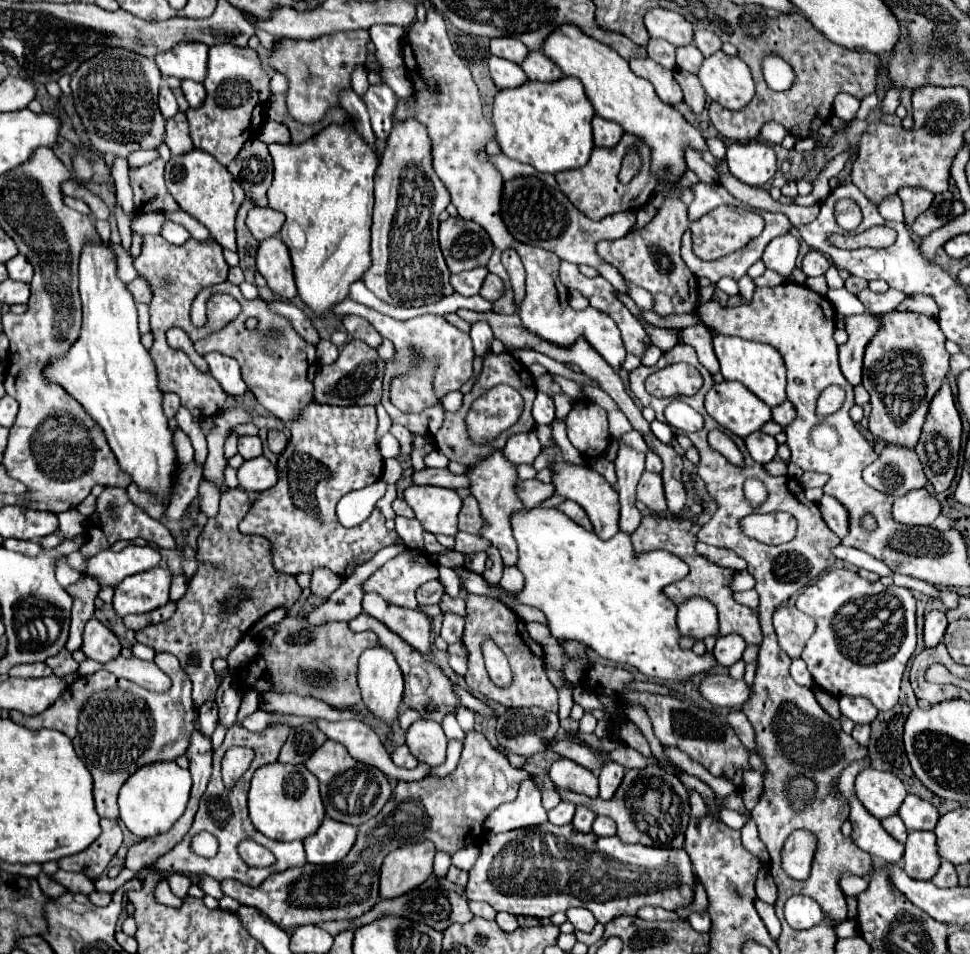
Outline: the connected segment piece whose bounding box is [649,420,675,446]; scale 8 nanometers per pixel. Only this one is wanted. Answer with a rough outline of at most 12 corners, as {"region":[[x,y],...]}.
{"region":[[653,420],[651,432],[673,446],[675,436],[669,424]]}

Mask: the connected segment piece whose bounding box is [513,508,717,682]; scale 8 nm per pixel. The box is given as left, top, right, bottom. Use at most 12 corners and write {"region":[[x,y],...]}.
{"region":[[555,508],[513,516],[513,596],[555,638],[687,682],[663,594],[689,566]]}

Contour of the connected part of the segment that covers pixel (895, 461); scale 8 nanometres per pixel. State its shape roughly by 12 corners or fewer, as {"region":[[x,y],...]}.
{"region":[[887,444],[863,480],[889,496],[923,488],[913,448]]}

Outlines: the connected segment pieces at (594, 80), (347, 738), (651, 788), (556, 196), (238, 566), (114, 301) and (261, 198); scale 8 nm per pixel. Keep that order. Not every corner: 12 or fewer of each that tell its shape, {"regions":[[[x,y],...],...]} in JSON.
{"regions":[[[573,24],[545,38],[563,76],[583,82],[595,114],[653,148],[675,182],[683,152],[713,162],[701,130],[607,44]],[[317,720],[327,738],[389,778],[421,780],[431,770],[395,766],[363,722]],[[657,764],[611,800],[559,790],[617,824],[627,844],[683,848],[689,794]],[[537,178],[505,182],[501,216],[515,240],[593,266],[619,294],[621,274],[597,254],[635,212],[597,222]],[[245,492],[221,496],[197,542],[201,566],[169,622],[137,642],[215,676],[257,620],[293,606],[295,576],[237,526]],[[109,242],[79,262],[81,336],[43,372],[133,482],[173,494],[177,454]],[[245,142],[227,168],[267,206],[273,164],[263,142]]]}

